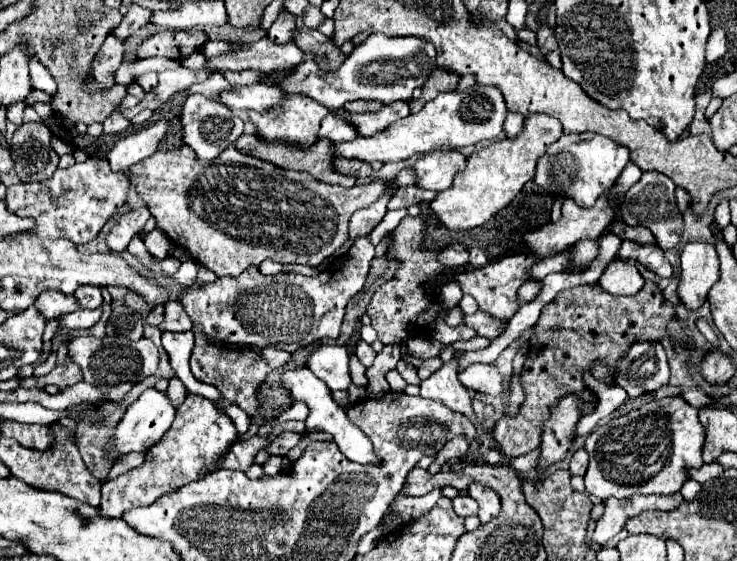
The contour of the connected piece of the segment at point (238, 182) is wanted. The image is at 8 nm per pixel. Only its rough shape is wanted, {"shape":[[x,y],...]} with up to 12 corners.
{"shape":[[234,144],[130,174],[158,228],[216,276],[318,266],[396,192]]}

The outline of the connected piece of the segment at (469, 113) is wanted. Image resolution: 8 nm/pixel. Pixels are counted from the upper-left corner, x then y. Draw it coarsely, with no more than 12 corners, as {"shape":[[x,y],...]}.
{"shape":[[492,86],[440,92],[334,156],[400,162],[492,142],[506,102]]}

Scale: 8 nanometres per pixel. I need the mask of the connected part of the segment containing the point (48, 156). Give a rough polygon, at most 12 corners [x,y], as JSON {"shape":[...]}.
{"shape":[[42,122],[22,124],[10,142],[22,182],[42,182],[58,168]]}

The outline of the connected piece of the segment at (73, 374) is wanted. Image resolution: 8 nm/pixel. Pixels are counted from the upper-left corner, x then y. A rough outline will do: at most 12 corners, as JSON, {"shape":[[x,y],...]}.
{"shape":[[68,358],[42,378],[24,378],[24,388],[72,386],[82,380]]}

